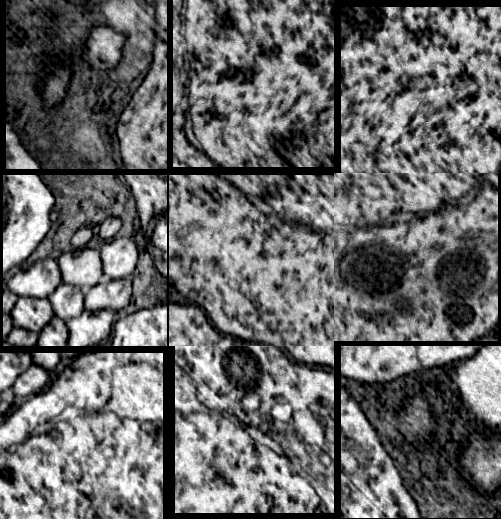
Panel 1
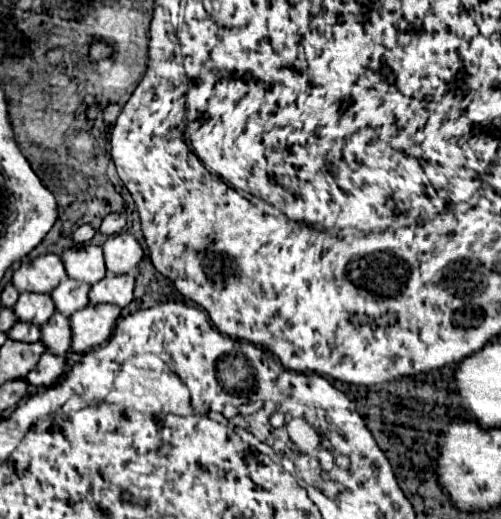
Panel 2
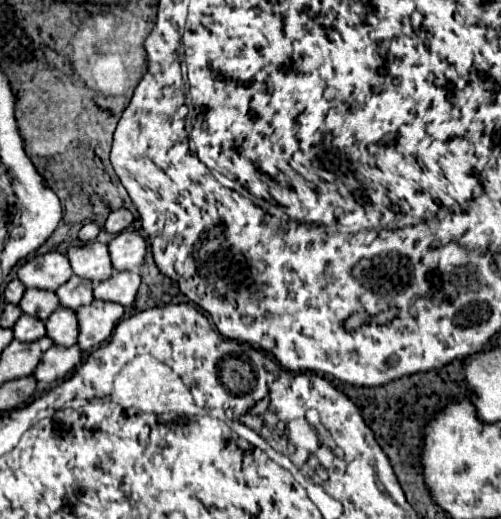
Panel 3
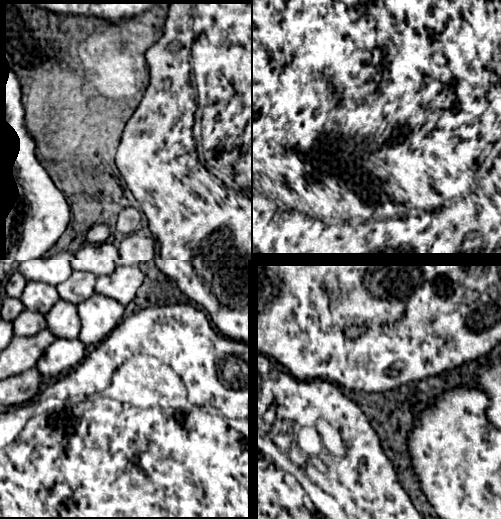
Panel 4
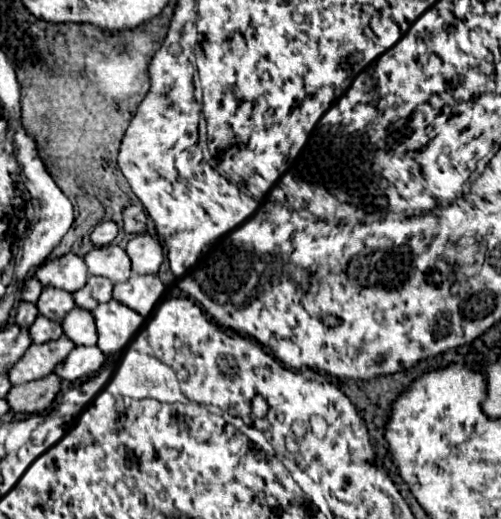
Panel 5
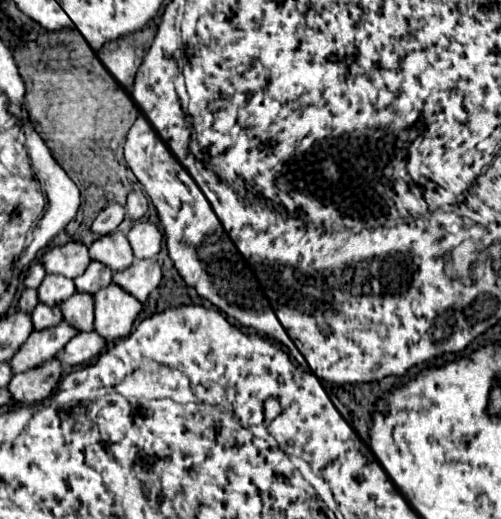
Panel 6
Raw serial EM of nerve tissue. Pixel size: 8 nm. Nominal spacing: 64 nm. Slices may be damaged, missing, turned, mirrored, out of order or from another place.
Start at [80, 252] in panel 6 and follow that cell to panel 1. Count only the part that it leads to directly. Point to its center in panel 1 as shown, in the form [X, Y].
[44, 277]

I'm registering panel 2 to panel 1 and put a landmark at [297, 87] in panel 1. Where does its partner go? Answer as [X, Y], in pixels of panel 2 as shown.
[291, 93]

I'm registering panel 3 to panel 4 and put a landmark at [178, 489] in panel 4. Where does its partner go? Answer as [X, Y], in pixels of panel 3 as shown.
[181, 491]

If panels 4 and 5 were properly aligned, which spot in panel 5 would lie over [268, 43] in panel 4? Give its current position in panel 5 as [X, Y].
[272, 55]

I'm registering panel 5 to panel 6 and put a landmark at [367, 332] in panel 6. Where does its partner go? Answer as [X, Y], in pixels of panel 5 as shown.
[366, 323]

